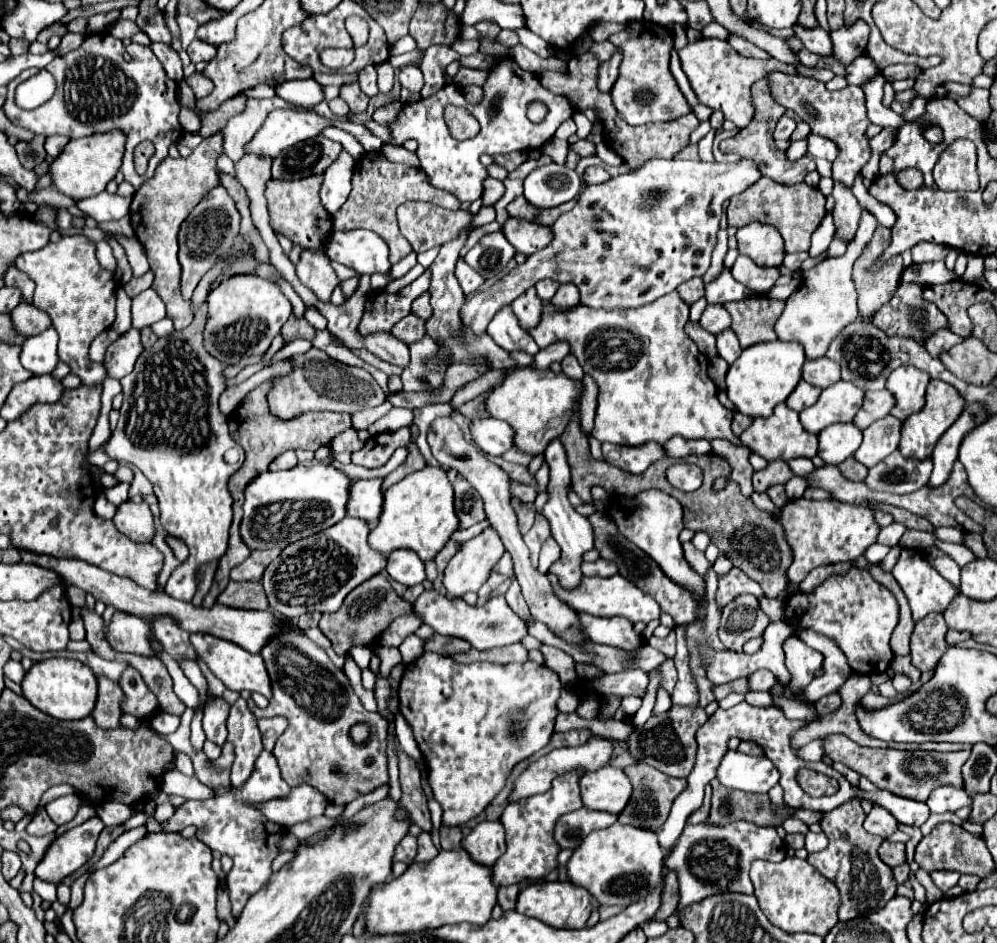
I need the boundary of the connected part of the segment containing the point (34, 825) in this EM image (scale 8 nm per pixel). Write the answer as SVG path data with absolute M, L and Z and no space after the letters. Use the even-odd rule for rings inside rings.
M44 809L30 821L30 825L26 827L26 831L30 833L30 835L36 835L36 837L40 837L40 835L46 835L46 833L52 833L52 831L56 831L58 827L50 821L50 817L44 813Z

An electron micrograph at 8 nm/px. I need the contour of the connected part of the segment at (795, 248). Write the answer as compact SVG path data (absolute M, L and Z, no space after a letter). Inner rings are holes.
M763 176L752 187L748 187L744 193L730 199L726 217L728 217L728 225L732 227L744 227L752 221L774 225L784 239L786 253L798 253L798 251L810 249L810 237L826 215L824 205L826 205L826 197L818 189L808 187L806 183L780 185Z

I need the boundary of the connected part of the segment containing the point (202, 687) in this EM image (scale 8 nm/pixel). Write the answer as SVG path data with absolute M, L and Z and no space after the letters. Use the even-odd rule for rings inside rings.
M182 659L182 661L180 661L180 667L182 667L184 675L190 679L190 683L192 683L194 687L198 687L200 697L202 697L202 701L204 701L204 699L206 699L206 689L208 689L208 685L206 685L206 679L204 679L200 667L198 667L198 661L196 661L196 659Z

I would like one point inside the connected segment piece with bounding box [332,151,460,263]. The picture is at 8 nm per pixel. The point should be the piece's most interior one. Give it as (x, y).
(378, 187)

